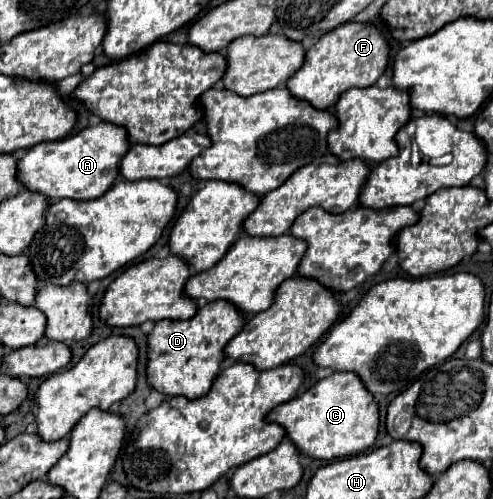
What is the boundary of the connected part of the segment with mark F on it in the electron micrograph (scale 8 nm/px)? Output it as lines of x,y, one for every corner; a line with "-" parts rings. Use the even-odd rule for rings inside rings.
346,23
328,35
322,35
308,51
304,65
286,83
290,93
312,103
316,109
332,109
340,95
352,87
374,85
386,71
390,59
390,43
372,23

